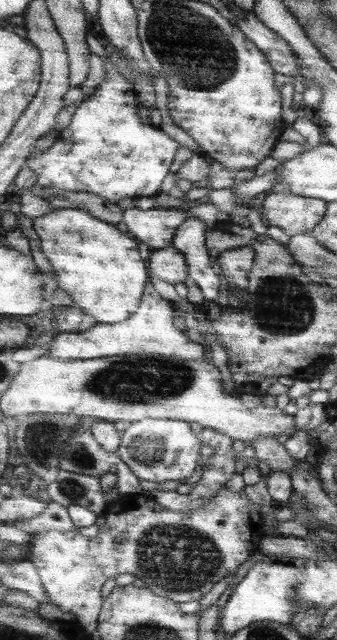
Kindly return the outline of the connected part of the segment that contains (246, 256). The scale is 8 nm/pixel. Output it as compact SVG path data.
M250 250L223 252L217 259L224 281L240 289L246 287L246 277L252 261L253 255Z

